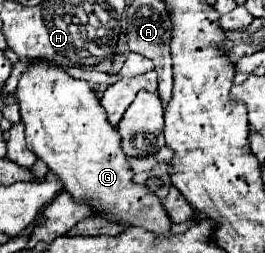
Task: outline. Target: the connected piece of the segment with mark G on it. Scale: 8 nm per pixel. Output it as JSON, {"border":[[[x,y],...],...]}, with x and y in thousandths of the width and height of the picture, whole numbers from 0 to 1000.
{"border":[[[128,233],[68,320],[60,391],[98,494],[106,589],[242,715],[242,755],[264,755],[287,794],[355,802],[377,850],[453,889],[513,889],[604,937],[642,929],[642,866],[604,787],[551,731],[498,723],[506,684],[453,589],[445,518],[400,478],[340,328],[279,312],[211,249]]]}

